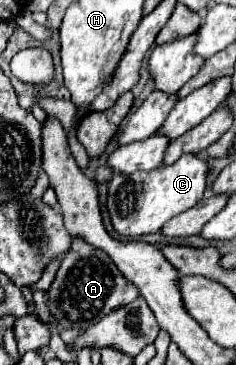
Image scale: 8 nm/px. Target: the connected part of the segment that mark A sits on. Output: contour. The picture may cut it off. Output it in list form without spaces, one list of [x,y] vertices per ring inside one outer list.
[[[74,241],[72,251],[62,261],[62,267],[50,287],[48,309],[60,329],[86,329],[98,323],[110,311],[134,301],[138,295],[138,289],[124,279],[104,251],[84,241]]]

